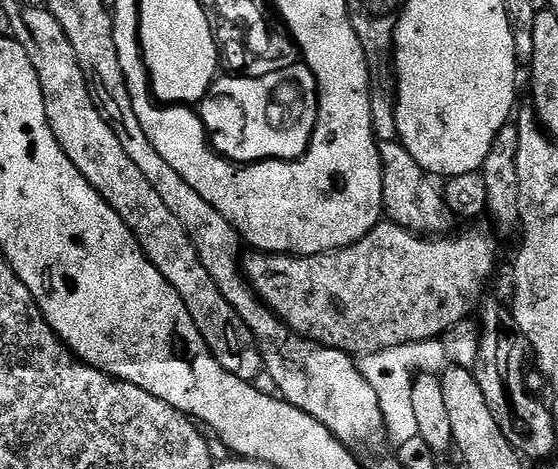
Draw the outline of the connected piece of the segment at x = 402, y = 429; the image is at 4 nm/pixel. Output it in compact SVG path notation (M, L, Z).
M444 340L420 341L414 345L400 345L384 349L378 353L366 353L356 358L359 371L371 387L375 387L375 395L379 395L379 407L383 411L385 426L389 432L390 442L398 446L416 437L419 422L415 420L411 387L418 373L442 374L447 368L445 360Z

